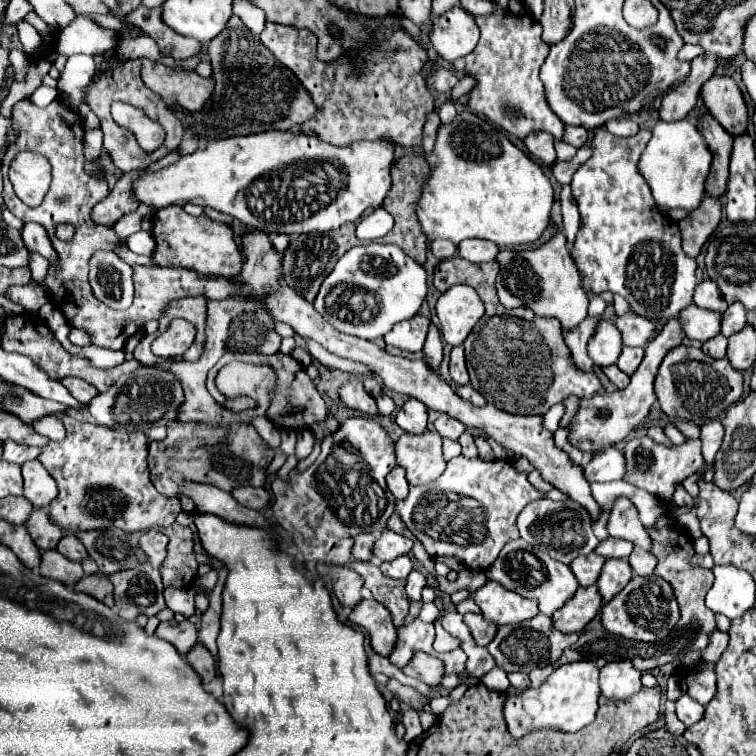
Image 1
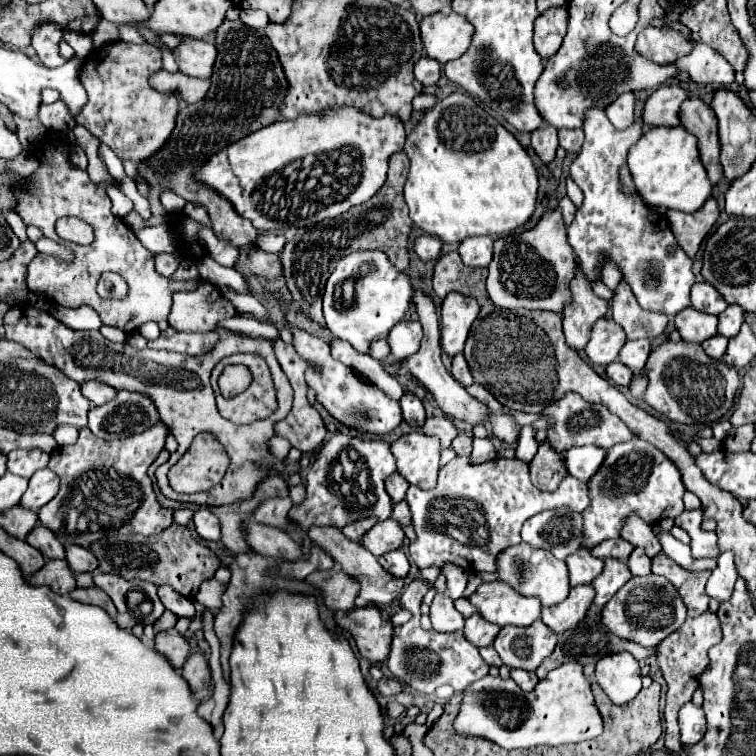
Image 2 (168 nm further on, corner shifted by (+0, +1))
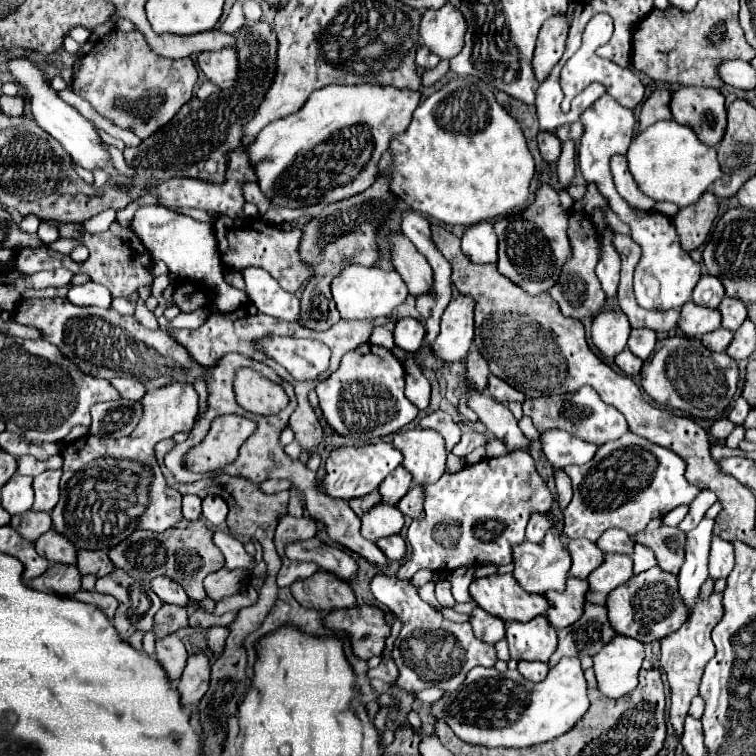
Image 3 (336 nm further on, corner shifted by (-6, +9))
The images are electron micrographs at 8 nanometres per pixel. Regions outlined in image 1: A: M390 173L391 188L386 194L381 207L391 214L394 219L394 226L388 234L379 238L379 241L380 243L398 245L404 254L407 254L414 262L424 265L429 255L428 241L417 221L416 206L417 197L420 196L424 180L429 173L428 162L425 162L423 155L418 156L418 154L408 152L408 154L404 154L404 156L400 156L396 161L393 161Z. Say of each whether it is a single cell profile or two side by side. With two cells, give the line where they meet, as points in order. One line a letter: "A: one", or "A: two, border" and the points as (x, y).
A: one

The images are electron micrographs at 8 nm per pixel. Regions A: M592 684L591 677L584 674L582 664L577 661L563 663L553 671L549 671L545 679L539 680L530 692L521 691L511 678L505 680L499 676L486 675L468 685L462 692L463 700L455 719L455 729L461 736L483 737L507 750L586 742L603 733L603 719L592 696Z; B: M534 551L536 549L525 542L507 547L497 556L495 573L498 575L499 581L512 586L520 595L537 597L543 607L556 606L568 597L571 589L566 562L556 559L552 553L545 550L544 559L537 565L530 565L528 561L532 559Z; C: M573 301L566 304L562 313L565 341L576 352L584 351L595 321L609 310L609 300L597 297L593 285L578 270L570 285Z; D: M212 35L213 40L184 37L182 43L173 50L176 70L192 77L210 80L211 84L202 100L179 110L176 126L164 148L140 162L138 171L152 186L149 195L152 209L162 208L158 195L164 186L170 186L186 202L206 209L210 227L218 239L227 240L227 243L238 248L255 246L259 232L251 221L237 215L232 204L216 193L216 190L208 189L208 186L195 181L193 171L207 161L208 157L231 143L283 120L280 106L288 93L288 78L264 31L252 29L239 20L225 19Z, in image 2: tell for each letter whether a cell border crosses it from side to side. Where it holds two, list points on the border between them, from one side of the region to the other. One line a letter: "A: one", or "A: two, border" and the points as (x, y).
A: one
B: one
C: one
D: two, border (213, 40), (216, 55), (212, 72), (208, 77), (209, 79)

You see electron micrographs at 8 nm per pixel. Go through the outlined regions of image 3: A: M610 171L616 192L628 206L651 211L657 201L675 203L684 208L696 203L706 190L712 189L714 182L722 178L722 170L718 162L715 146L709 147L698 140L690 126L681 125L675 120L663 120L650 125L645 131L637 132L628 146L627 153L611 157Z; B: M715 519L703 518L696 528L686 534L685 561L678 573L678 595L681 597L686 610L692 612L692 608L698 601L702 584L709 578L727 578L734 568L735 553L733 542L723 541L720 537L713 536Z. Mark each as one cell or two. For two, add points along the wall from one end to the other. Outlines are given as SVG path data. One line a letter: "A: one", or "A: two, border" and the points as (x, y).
A: two, border (625, 154), (627, 169), (637, 188), (643, 194), (656, 201)
B: two, border (713, 536), (709, 546), (707, 565), (709, 577)

